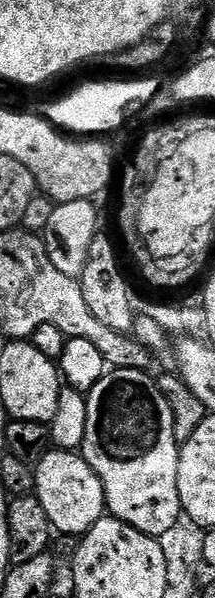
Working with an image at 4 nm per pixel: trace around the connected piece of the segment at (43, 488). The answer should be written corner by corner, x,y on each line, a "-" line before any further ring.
50,448
42,455
35,466
37,488
35,496
43,503
43,511
47,511
47,519
54,530
70,533
73,539
80,538
99,519
106,516
105,492
103,483
80,452
68,449

